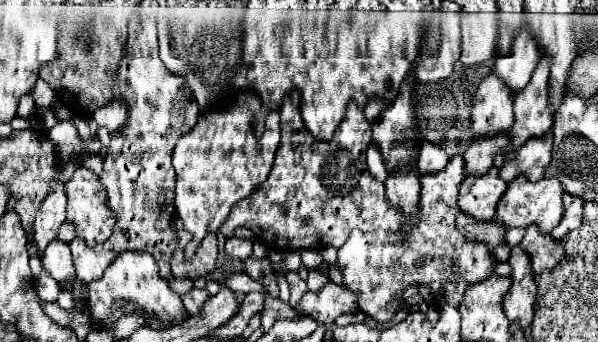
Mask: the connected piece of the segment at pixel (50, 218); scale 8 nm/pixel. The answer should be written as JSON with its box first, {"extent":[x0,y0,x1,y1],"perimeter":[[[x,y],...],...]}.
{"extent":[34,164,78,256],"perimeter":[[[68,164],[62,170],[62,184],[54,188],[52,194],[48,194],[48,198],[42,202],[40,212],[36,214],[34,220],[34,240],[38,246],[38,256],[44,256],[46,246],[56,238],[60,224],[66,220],[66,192],[64,192],[64,184],[70,180],[70,176],[74,174],[74,170],[78,168],[78,164]]]}

